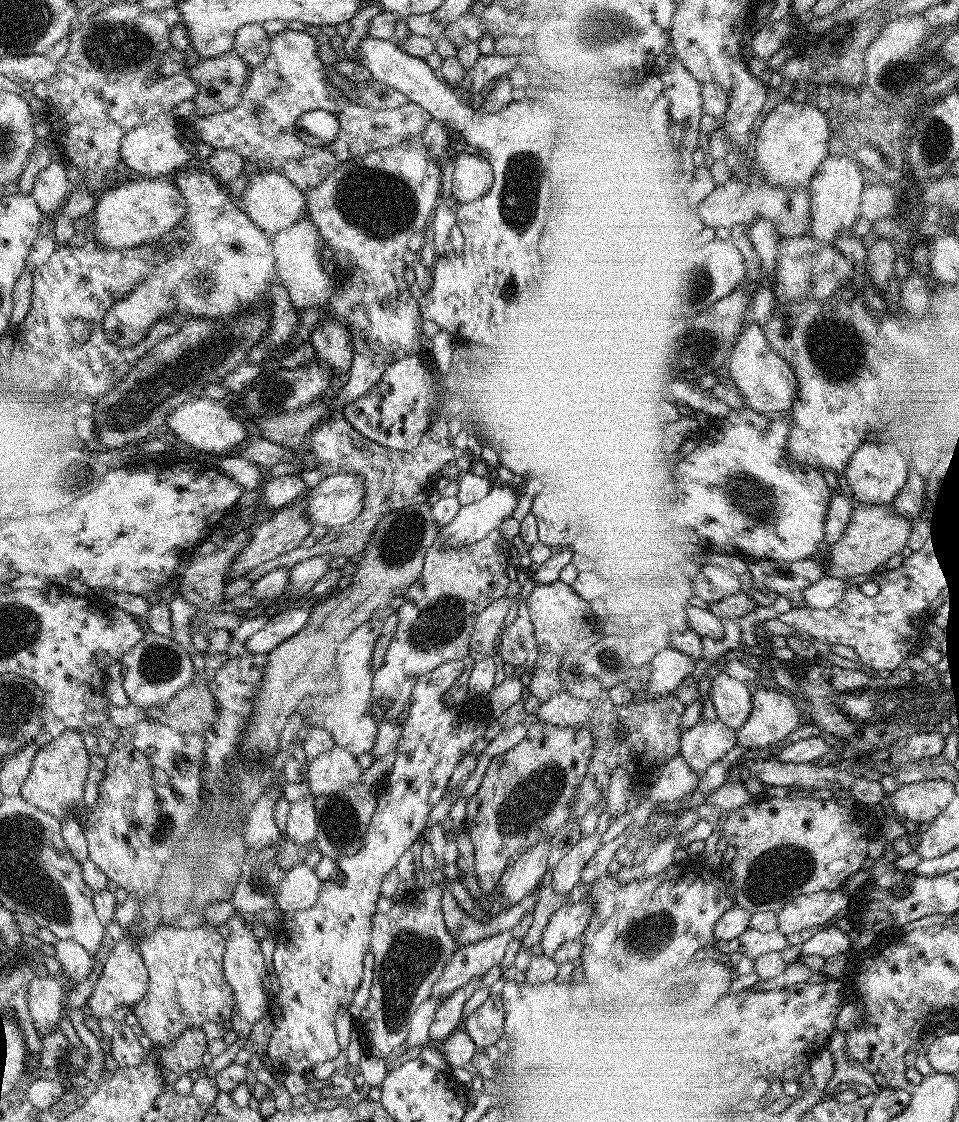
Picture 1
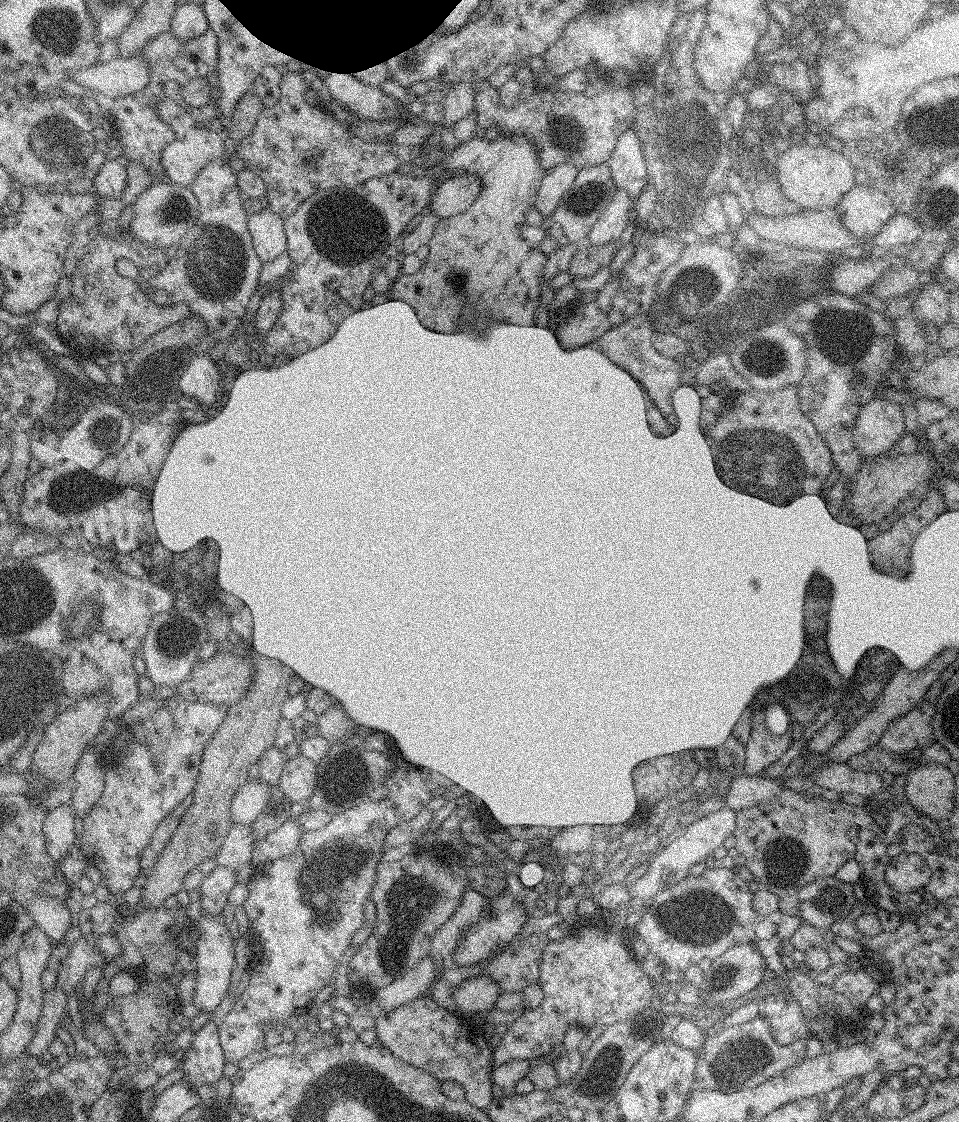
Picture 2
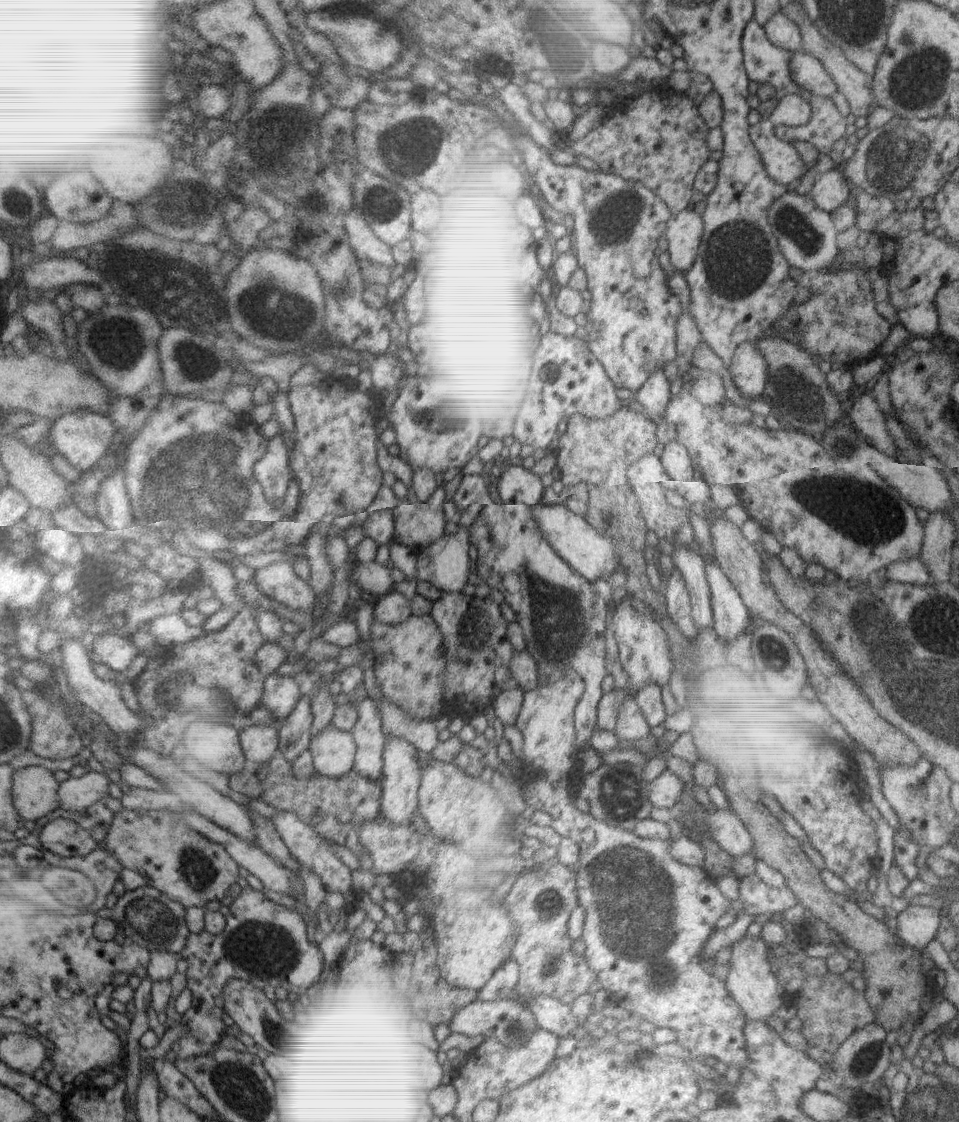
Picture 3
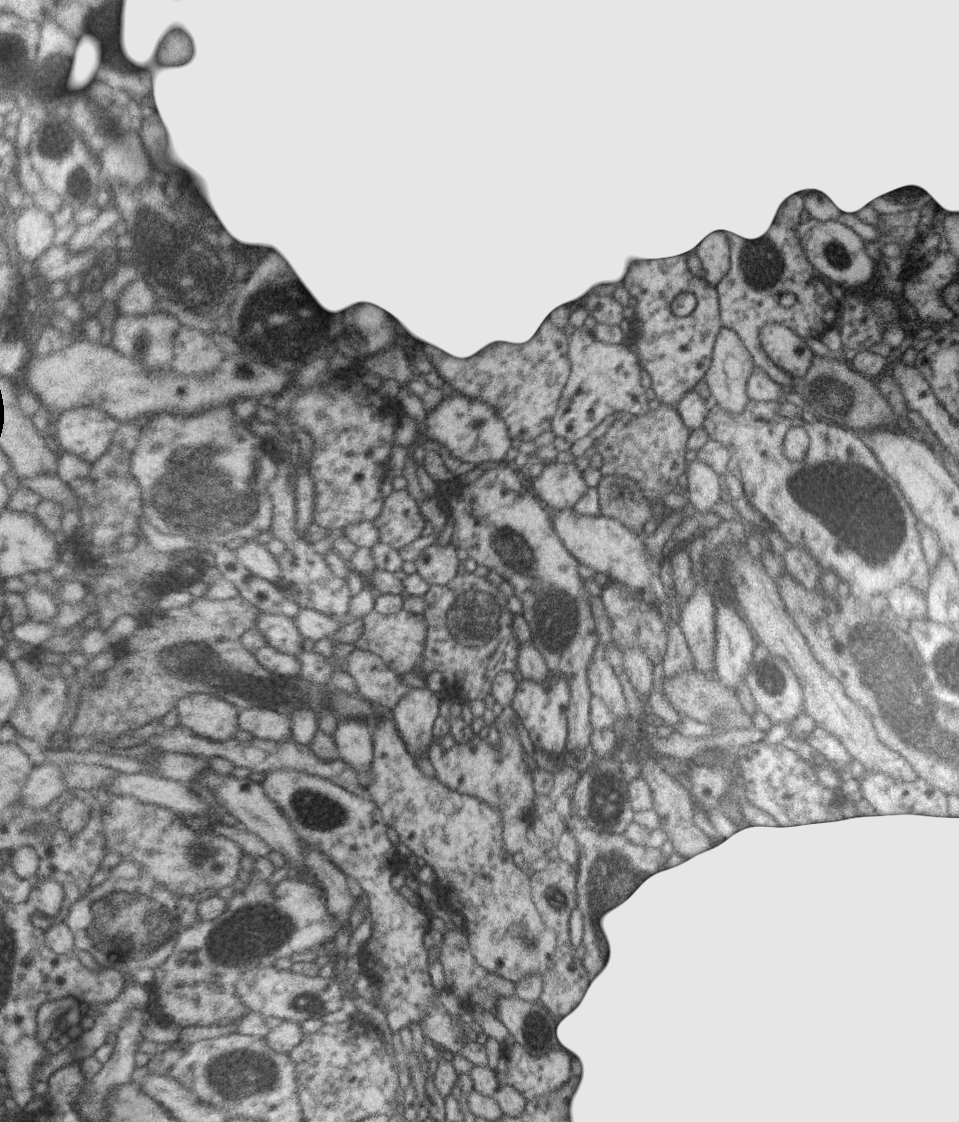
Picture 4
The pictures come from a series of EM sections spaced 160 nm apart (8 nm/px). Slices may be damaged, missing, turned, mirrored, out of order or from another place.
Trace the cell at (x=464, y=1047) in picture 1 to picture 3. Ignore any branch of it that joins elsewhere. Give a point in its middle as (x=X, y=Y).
(x=504, y=1018)

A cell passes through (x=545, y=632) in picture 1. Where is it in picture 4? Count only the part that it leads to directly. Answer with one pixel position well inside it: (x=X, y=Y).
(x=400, y=639)

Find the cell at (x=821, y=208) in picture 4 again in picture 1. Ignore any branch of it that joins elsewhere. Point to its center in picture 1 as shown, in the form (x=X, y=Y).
(x=51, y=187)

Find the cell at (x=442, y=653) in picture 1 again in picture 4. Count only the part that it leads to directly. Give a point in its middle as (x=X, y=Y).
(x=504, y=527)

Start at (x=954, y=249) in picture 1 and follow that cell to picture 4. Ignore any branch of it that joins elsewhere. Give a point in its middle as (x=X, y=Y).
(x=34, y=235)

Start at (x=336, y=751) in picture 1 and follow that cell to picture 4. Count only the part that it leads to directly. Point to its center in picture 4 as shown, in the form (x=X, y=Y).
(x=604, y=682)

